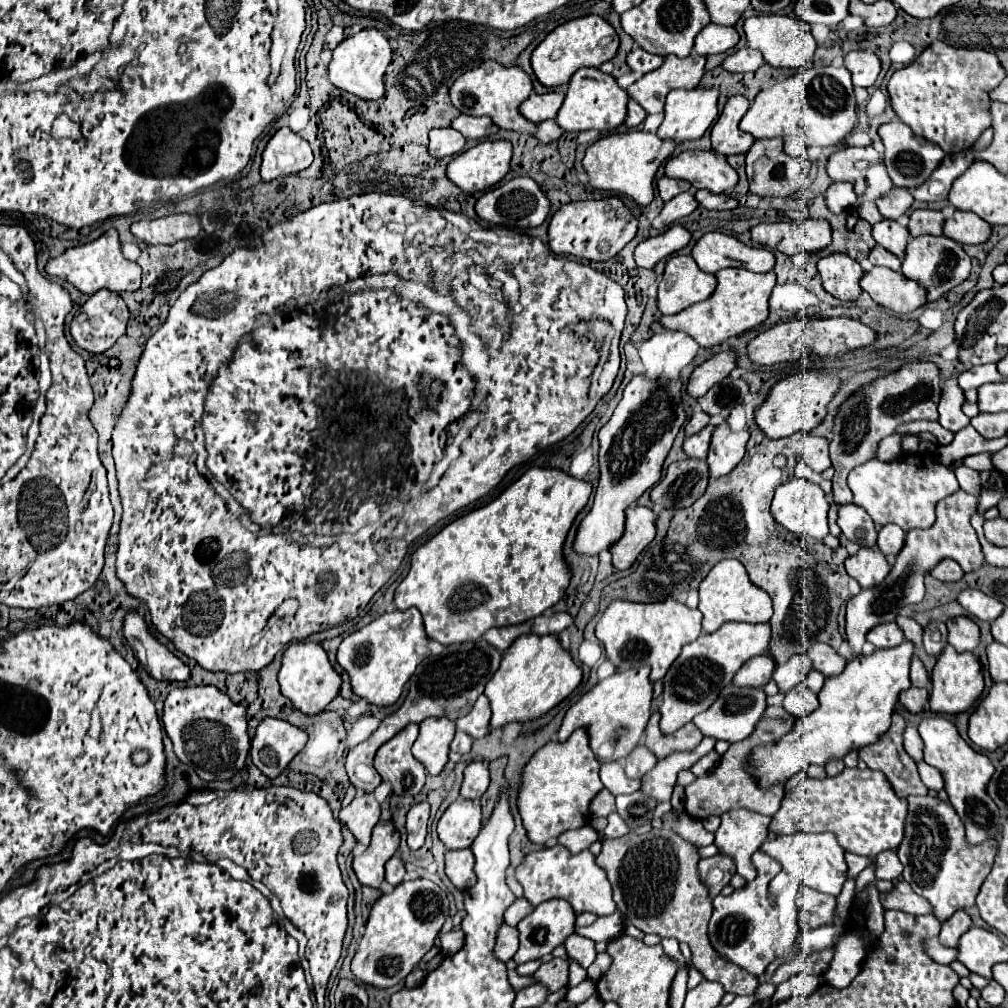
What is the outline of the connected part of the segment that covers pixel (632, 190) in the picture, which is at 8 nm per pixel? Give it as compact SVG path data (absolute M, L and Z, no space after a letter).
M626 131L626 133L612 133L596 143L592 143L586 149L586 155L582 159L582 167L588 175L588 183L594 189L614 191L632 197L638 205L646 207L654 199L654 175L658 171L658 165L668 159L674 151L674 141L658 139L656 133L648 131Z

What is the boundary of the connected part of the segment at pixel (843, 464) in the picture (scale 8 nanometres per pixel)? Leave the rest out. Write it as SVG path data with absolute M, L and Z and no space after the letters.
M910 361L902 365L898 371L886 373L878 379L874 379L870 385L860 387L854 391L838 409L834 417L834 429L832 429L832 441L830 441L830 459L834 467L832 477L832 495L836 503L848 503L852 501L852 491L846 485L846 475L856 465L866 463L876 457L878 443L894 435L894 431L902 423L910 421L936 421L938 415L938 401L940 401L940 369L932 361Z

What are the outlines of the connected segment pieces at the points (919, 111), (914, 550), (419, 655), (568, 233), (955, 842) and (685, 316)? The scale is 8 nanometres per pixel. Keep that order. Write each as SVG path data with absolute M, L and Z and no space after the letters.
M932 41L912 65L890 77L888 93L900 121L904 121L918 137L938 143L946 153L958 153L972 147L980 133L990 127L990 91L996 89L1004 77L1006 71L996 53Z
M962 489L948 495L948 499L942 499L938 503L938 519L930 529L912 529L906 533L904 549L900 551L896 565L892 567L888 579L884 583L872 587L872 589L862 589L856 597L848 601L846 607L846 641L852 649L852 657L858 657L862 653L864 637L866 633L880 625L882 621L894 621L898 611L904 605L920 603L924 597L924 573L928 573L940 559L952 557L954 561L960 563L964 571L978 569L982 565L982 549L976 531L970 525L970 515L976 511L978 501L974 495L964 493Z
M412 607L408 611L394 609L384 613L366 627L344 637L336 659L350 675L352 689L358 697L368 699L374 705L392 705L402 695L406 681L412 677L420 661L424 661L428 655L428 635L424 631L422 615L416 607Z
M618 197L600 201L572 201L554 211L548 219L548 247L556 255L574 255L588 261L608 261L636 235L638 221Z
M912 795L908 797L904 839L896 853L904 865L902 877L910 883L914 893L930 901L934 915L940 921L946 921L958 909L968 909L976 903L976 895L994 863L996 843L968 847L968 843L964 843L964 823L950 803L930 795Z
M728 267L724 271L718 271L716 277L718 277L718 287L706 301L694 303L680 313L664 315L660 319L660 323L666 329L688 333L702 347L712 347L712 345L720 345L726 339L748 331L748 329L754 329L756 325L766 321L768 299L770 299L774 285L776 285L774 271L754 273L754 271L748 271L744 267Z

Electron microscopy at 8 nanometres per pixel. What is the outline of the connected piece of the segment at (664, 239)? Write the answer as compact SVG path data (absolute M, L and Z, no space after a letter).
M678 223L670 225L662 235L650 237L636 247L634 251L636 265L644 269L654 269L654 265L660 259L666 259L668 255L684 249L688 243L690 243L690 231Z

